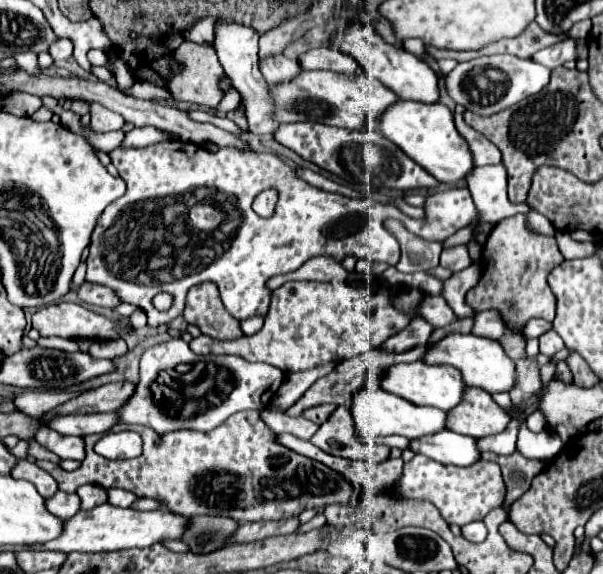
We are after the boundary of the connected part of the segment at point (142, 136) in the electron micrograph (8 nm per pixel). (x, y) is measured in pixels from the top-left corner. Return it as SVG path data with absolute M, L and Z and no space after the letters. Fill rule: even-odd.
M142 126L142 128L134 128L134 130L126 132L120 146L144 148L144 146L150 146L150 144L156 144L156 142L162 142L162 140L176 140L176 138L178 136L172 134L172 132L156 130L154 126Z

